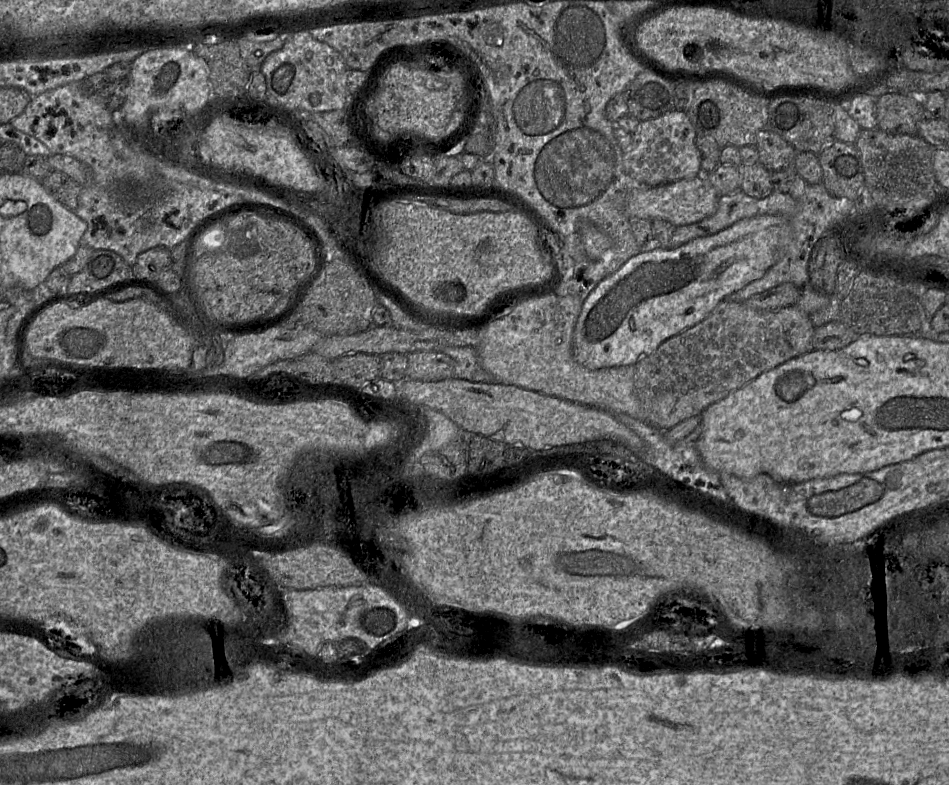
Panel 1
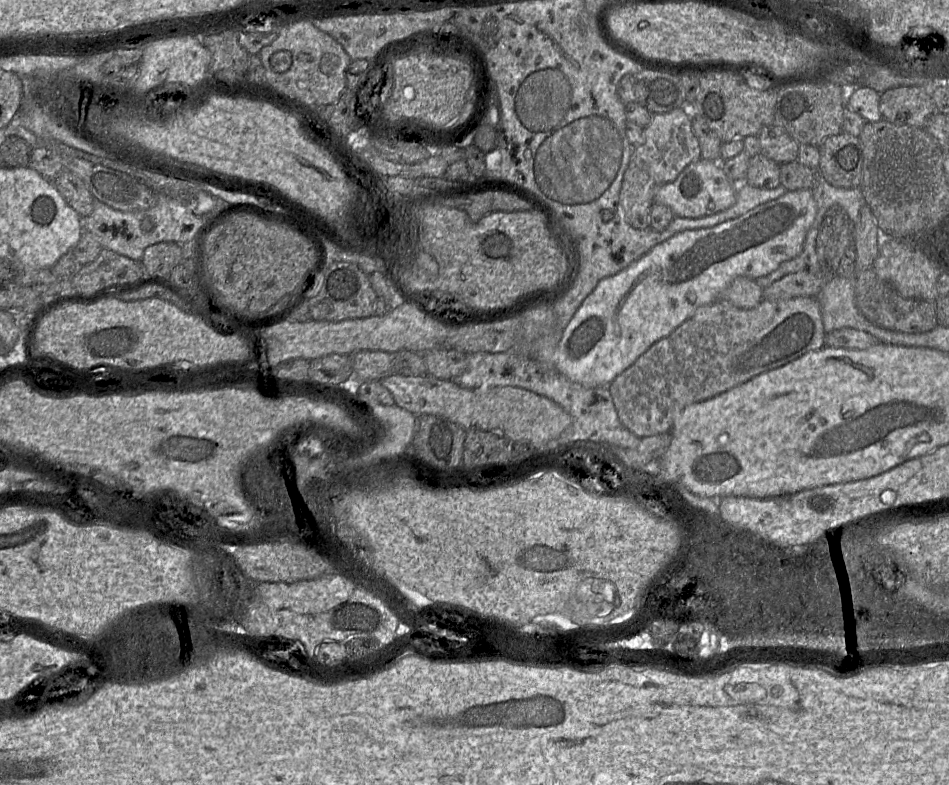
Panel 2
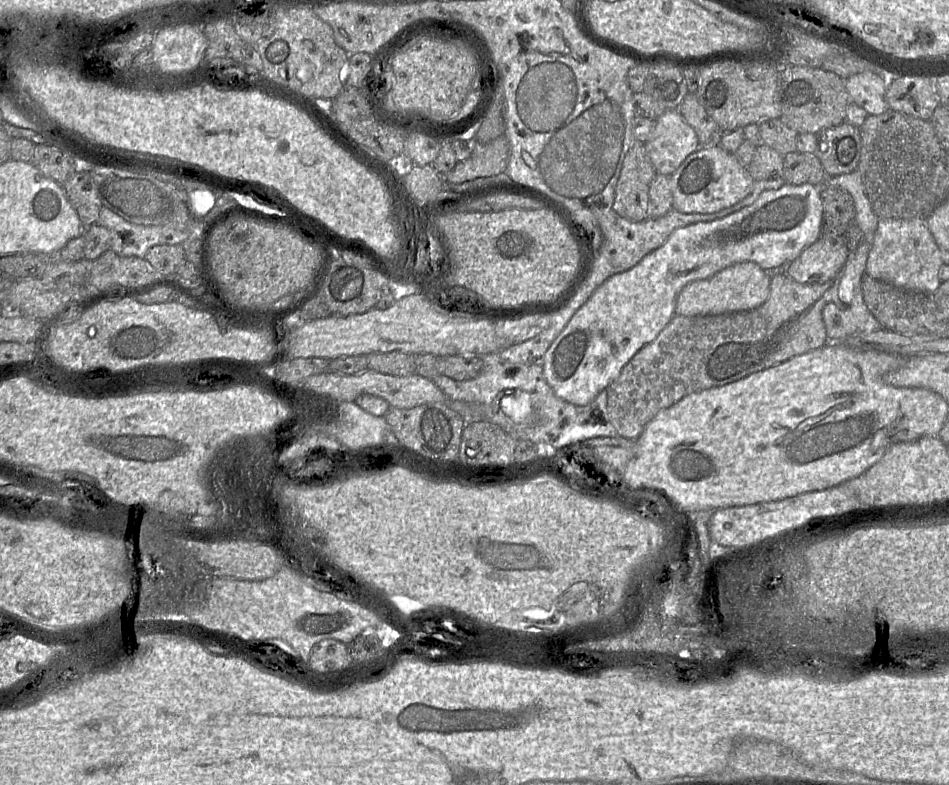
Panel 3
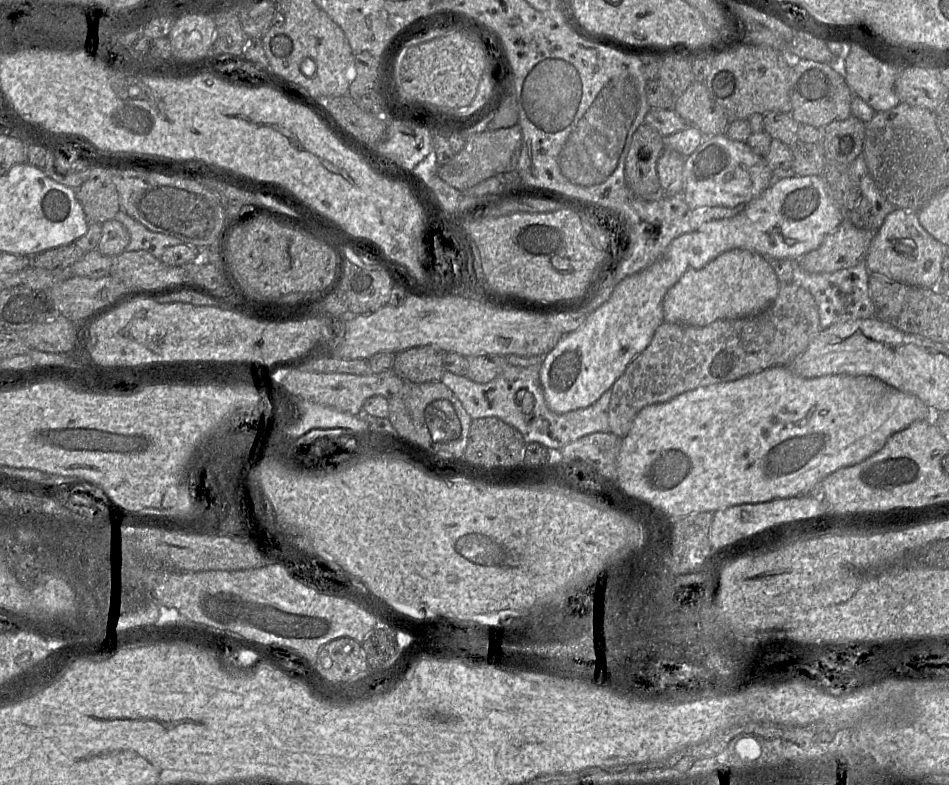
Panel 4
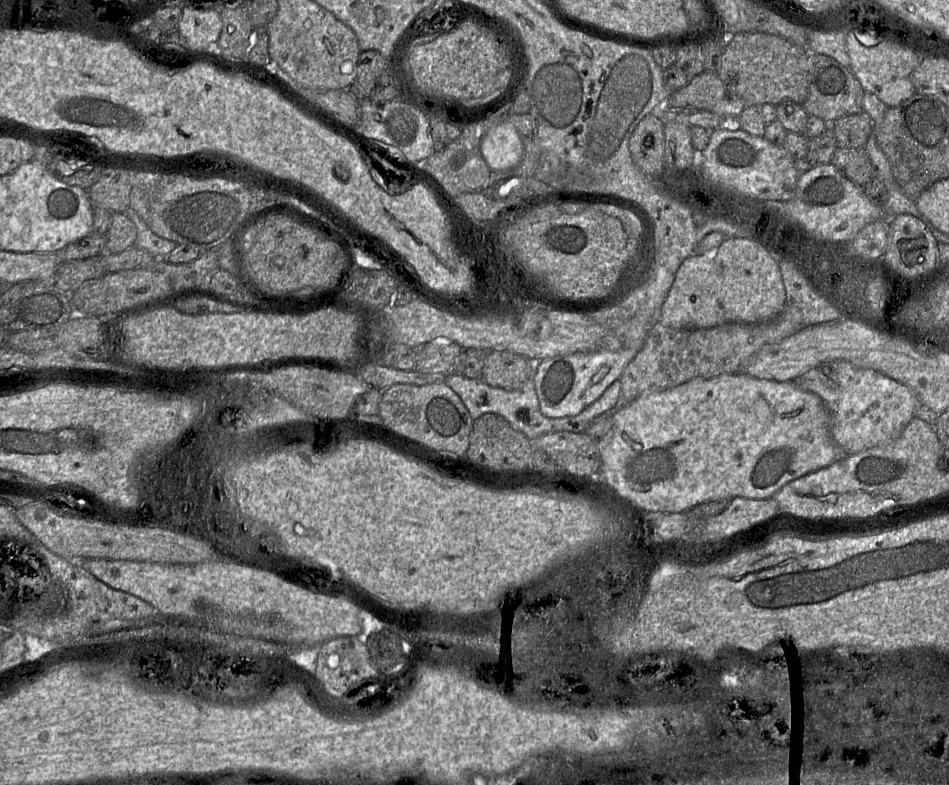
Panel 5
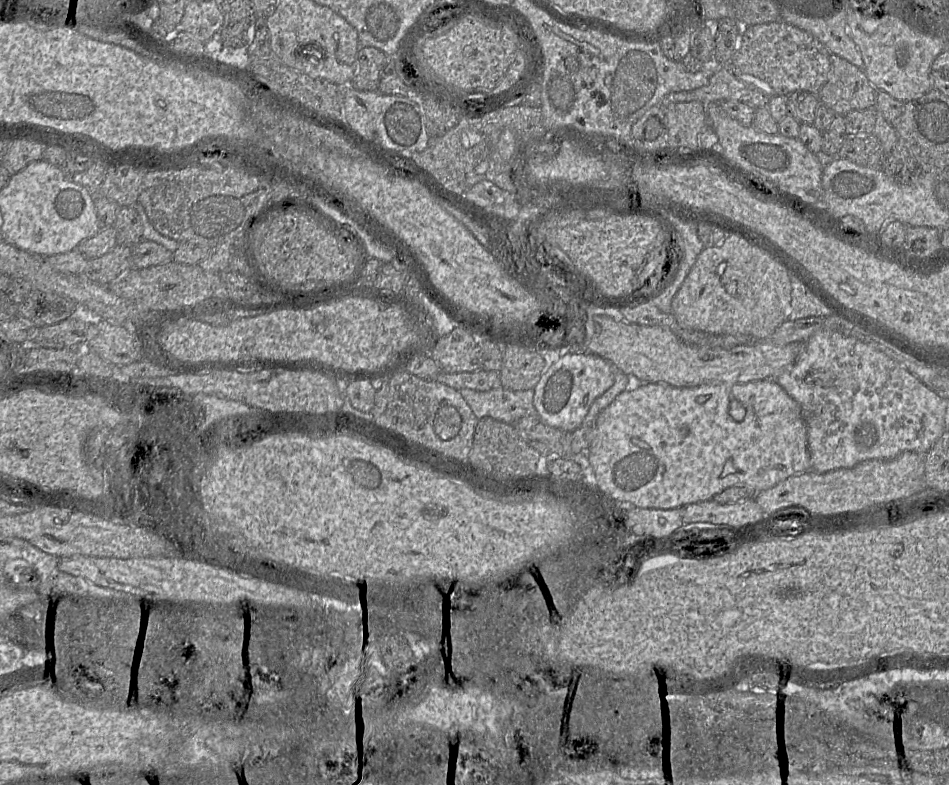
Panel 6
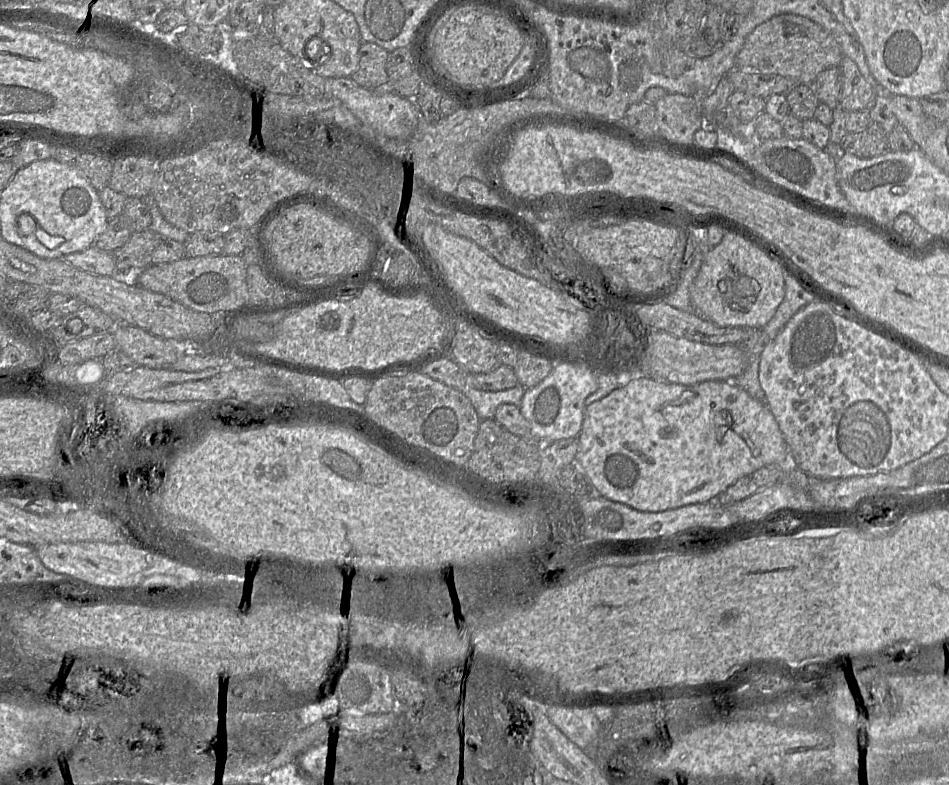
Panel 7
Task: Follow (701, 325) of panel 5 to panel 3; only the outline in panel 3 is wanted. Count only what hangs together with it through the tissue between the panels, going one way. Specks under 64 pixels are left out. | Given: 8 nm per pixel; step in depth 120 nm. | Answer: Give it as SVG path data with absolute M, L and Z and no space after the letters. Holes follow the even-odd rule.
M740 262L728 266L708 279L687 284L678 294L675 315L715 316L727 313L745 312L758 308L770 293L771 273L754 262Z

